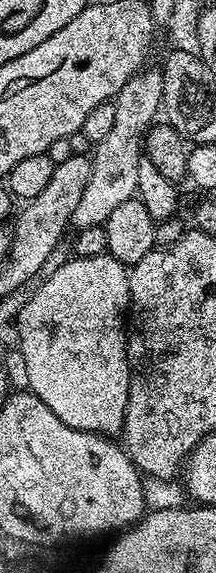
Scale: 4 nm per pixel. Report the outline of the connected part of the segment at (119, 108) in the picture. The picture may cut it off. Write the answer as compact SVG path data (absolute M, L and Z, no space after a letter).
M145 67L128 80L122 91L116 93L114 127L106 135L106 139L95 142L93 149L96 150L90 153L92 170L86 183L86 191L82 191L78 207L74 207L71 223L73 230L103 225L110 211L114 211L114 207L119 207L120 204L131 201L137 196L138 169L142 158L144 134L152 128L161 112L164 103L163 78L163 68Z

